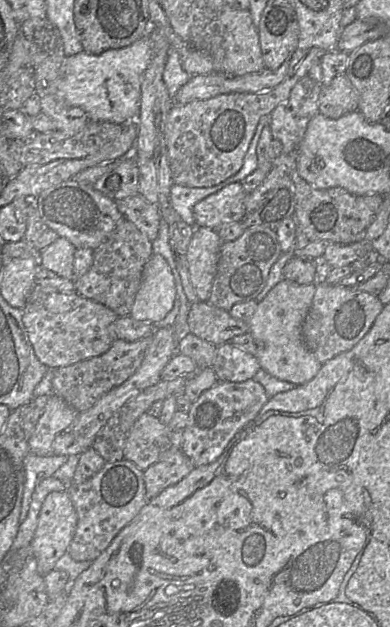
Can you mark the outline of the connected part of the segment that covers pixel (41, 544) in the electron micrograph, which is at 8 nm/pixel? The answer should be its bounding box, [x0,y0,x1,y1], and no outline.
[30,491,76,575]

